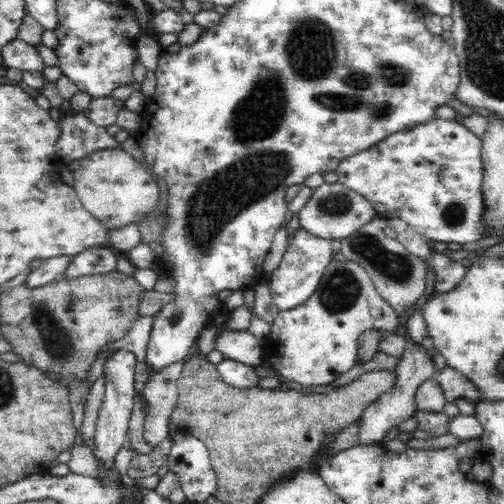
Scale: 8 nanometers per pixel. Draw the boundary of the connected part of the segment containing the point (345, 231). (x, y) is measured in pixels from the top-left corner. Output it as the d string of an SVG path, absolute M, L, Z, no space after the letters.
M322 184L313 190L312 198L299 211L301 226L308 233L318 238L340 242L341 239L354 234L361 226L376 216L375 208L362 195L354 193L342 184Z

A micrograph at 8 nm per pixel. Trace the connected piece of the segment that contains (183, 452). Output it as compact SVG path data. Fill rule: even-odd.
M185 432L173 440L166 464L170 473L178 476L179 486L192 503L204 503L217 492L217 474L210 465L210 455L202 441Z

